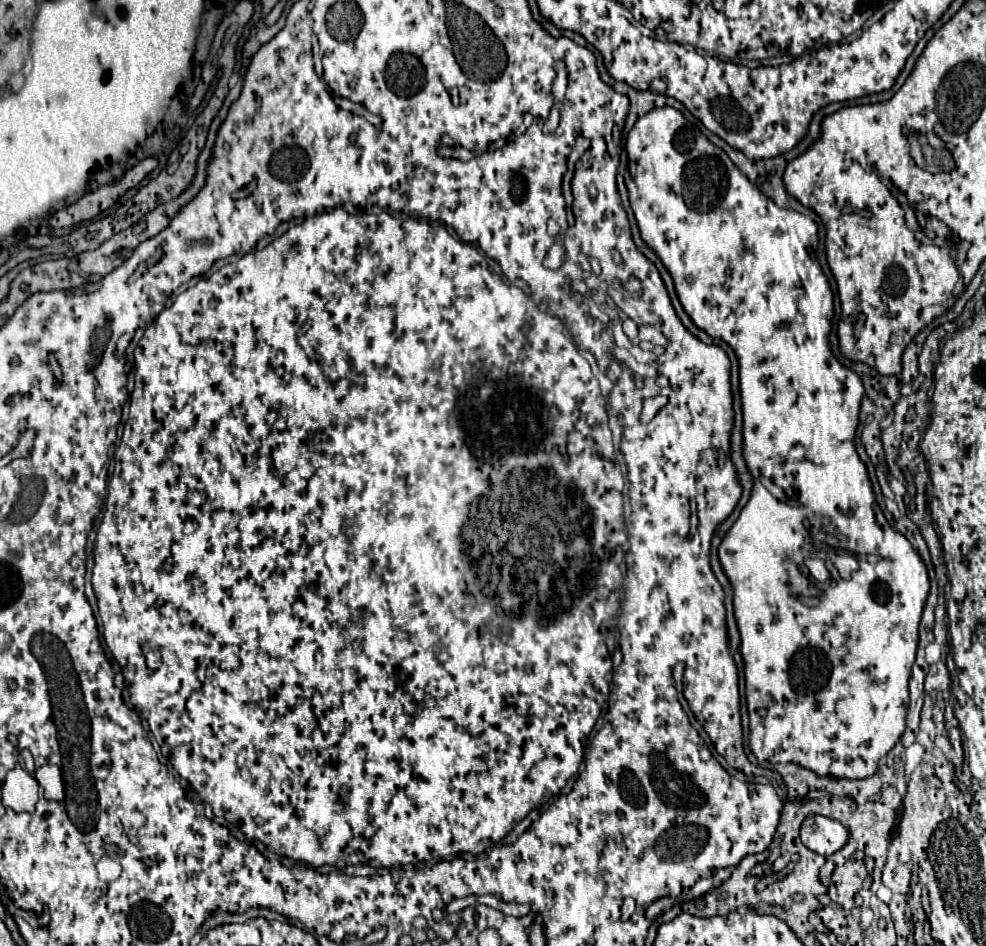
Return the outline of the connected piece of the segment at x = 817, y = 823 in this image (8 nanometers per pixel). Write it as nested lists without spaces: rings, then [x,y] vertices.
[[[812,816],[802,822],[800,838],[804,846],[812,852],[828,856],[846,844],[848,830],[838,820],[826,816]]]

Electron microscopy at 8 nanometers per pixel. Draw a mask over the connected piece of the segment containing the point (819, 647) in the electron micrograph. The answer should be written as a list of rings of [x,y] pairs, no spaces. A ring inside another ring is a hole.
[[[670,106],[654,108],[652,112],[648,112],[648,114],[644,114],[642,118],[638,118],[638,122],[634,124],[634,128],[630,130],[630,134],[628,134],[628,138],[626,138],[626,152],[628,152],[628,170],[630,170],[630,174],[634,176],[634,180],[632,180],[630,188],[628,188],[628,192],[630,192],[630,206],[632,206],[634,216],[636,216],[636,220],[638,220],[638,228],[640,228],[642,240],[656,252],[656,256],[662,260],[662,264],[664,264],[664,266],[668,268],[668,272],[672,274],[674,286],[676,286],[676,294],[678,294],[678,298],[680,298],[680,304],[684,306],[684,310],[686,310],[686,314],[692,318],[692,322],[694,322],[700,330],[704,330],[706,334],[710,334],[710,336],[714,336],[714,338],[722,338],[724,342],[728,342],[728,344],[734,348],[734,352],[736,352],[736,356],[738,356],[738,362],[740,362],[740,394],[742,394],[742,412],[744,412],[744,456],[746,456],[746,464],[748,464],[748,468],[750,468],[750,474],[754,476],[754,490],[752,490],[752,496],[750,496],[748,504],[742,508],[738,520],[734,522],[734,526],[730,528],[730,532],[728,532],[726,538],[722,540],[722,544],[720,544],[720,548],[718,548],[718,558],[720,558],[720,564],[722,564],[724,574],[726,574],[728,580],[730,580],[732,592],[734,592],[734,616],[736,616],[736,624],[738,624],[738,632],[740,632],[740,648],[738,648],[738,650],[740,650],[740,656],[742,656],[742,660],[744,660],[746,702],[748,702],[748,714],[750,714],[750,750],[752,750],[752,754],[758,758],[758,762],[770,762],[770,764],[792,762],[792,764],[798,764],[798,766],[802,766],[802,768],[808,768],[808,770],[816,772],[818,776],[830,776],[830,778],[838,778],[838,780],[840,780],[840,778],[848,778],[848,780],[868,778],[868,776],[872,776],[872,774],[878,770],[878,762],[896,746],[896,742],[902,738],[902,734],[904,734],[904,730],[906,730],[906,714],[908,714],[908,704],[910,704],[910,696],[908,696],[908,678],[910,678],[910,668],[912,668],[914,658],[916,658],[916,648],[918,648],[918,626],[920,626],[920,618],[922,618],[922,608],[924,608],[926,598],[928,598],[928,592],[930,592],[930,580],[928,580],[926,566],[924,566],[922,558],[918,556],[918,552],[912,548],[912,544],[910,544],[900,532],[896,532],[896,530],[888,524],[888,520],[882,516],[880,510],[876,510],[876,506],[874,506],[874,492],[872,492],[872,482],[870,482],[870,478],[868,478],[868,470],[866,470],[864,462],[860,460],[860,456],[858,456],[858,452],[856,452],[856,446],[854,446],[854,434],[856,434],[856,426],[858,426],[858,410],[860,410],[860,400],[862,400],[862,396],[864,396],[864,386],[862,386],[860,376],[858,376],[854,370],[842,366],[842,364],[834,358],[834,354],[832,354],[832,350],[830,350],[830,344],[828,344],[828,334],[830,334],[832,316],[834,316],[834,306],[832,306],[832,304],[834,304],[834,296],[832,296],[830,286],[828,286],[828,280],[826,280],[826,276],[822,274],[822,268],[820,268],[820,264],[818,264],[818,260],[816,260],[816,256],[814,256],[814,254],[816,254],[816,248],[818,248],[818,228],[816,228],[816,222],[814,222],[812,218],[800,214],[800,212],[780,208],[780,206],[776,206],[770,198],[766,198],[766,196],[764,196],[764,194],[762,194],[762,192],[760,192],[760,190],[758,190],[758,188],[756,188],[756,186],[754,186],[754,184],[752,184],[752,182],[734,166],[734,164],[732,164],[732,160],[728,158],[728,154],[726,154],[722,148],[714,146],[714,144],[700,132],[700,128],[696,128],[694,124],[690,124],[676,108],[670,108]],[[760,476],[770,478],[774,484],[782,486],[784,492],[788,494],[788,498],[798,500],[798,504],[788,504],[788,506],[786,506],[784,502],[776,500],[776,498],[762,486],[762,482],[758,480]],[[814,540],[822,540],[822,542],[828,544],[828,546],[834,546],[834,548],[840,548],[840,550],[846,550],[846,552],[854,554],[856,560],[858,560],[858,564],[860,564],[858,572],[854,572],[850,580],[842,580],[842,578],[838,576],[838,578],[834,578],[834,580],[830,582],[830,586],[828,586],[828,588],[830,588],[830,590],[828,590],[828,606],[804,606],[804,604],[798,600],[798,592],[796,592],[796,590],[792,588],[792,584],[790,584],[790,572],[788,572],[788,568],[792,568],[794,564],[796,564],[796,568],[802,566],[802,564],[796,562],[796,560],[802,560],[802,558],[808,558],[808,556],[810,556],[810,546],[814,546]]]

